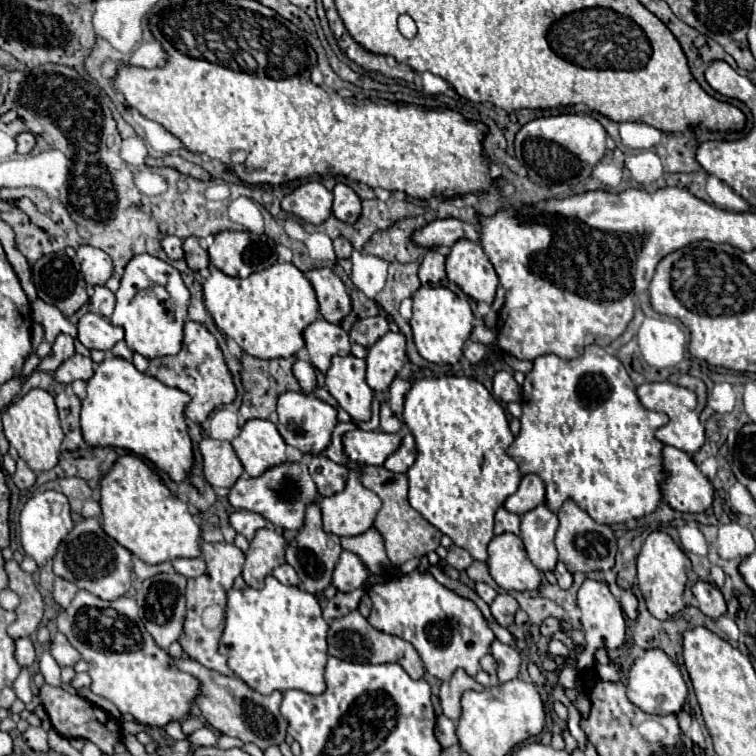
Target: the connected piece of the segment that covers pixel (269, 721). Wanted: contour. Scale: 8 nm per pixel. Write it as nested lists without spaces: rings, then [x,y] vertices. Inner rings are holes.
[[[174,660],[174,664],[192,676],[196,676],[202,684],[202,694],[196,698],[198,708],[202,716],[208,720],[208,724],[218,730],[220,734],[240,738],[242,742],[254,742],[260,750],[266,750],[272,744],[282,744],[286,736],[288,722],[280,714],[280,702],[282,702],[282,692],[272,692],[268,696],[258,694],[250,690],[240,678],[236,676],[224,676],[216,674],[216,670],[208,670],[206,666],[200,666],[194,660]]]

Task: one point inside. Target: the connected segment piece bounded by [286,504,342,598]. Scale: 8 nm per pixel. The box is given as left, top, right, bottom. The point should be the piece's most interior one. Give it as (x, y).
(313, 554)

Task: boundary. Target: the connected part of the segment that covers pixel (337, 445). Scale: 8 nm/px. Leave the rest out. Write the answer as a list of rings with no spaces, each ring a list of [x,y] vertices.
[[[339,422],[333,430],[332,433],[332,444],[324,450],[324,454],[330,458],[330,460],[334,460],[334,462],[338,462],[338,464],[346,464],[346,466],[352,466],[352,462],[348,460],[348,458],[344,458],[344,454],[342,454],[342,435],[347,432],[357,428],[357,425],[353,422],[341,423]]]

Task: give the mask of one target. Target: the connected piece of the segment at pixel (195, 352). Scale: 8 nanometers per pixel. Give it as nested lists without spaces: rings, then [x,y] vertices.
[[[188,320],[184,326],[182,350],[174,356],[150,360],[148,374],[166,386],[172,386],[172,388],[178,388],[178,390],[184,390],[186,394],[190,394],[192,400],[186,406],[186,418],[190,418],[196,424],[202,424],[214,408],[226,406],[226,404],[234,402],[234,398],[236,398],[234,378],[224,362],[224,354],[218,346],[218,340],[202,324],[192,322],[192,320]]]

